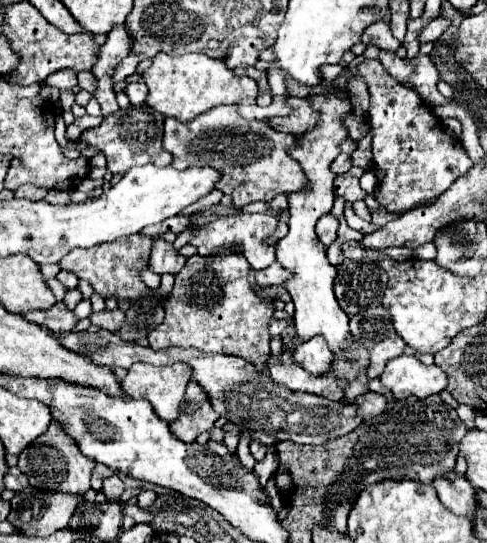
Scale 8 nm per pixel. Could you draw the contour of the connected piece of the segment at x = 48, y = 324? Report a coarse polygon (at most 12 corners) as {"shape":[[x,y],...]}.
{"shape":[[63,302],[23,314],[51,332],[69,332],[77,318]]}

